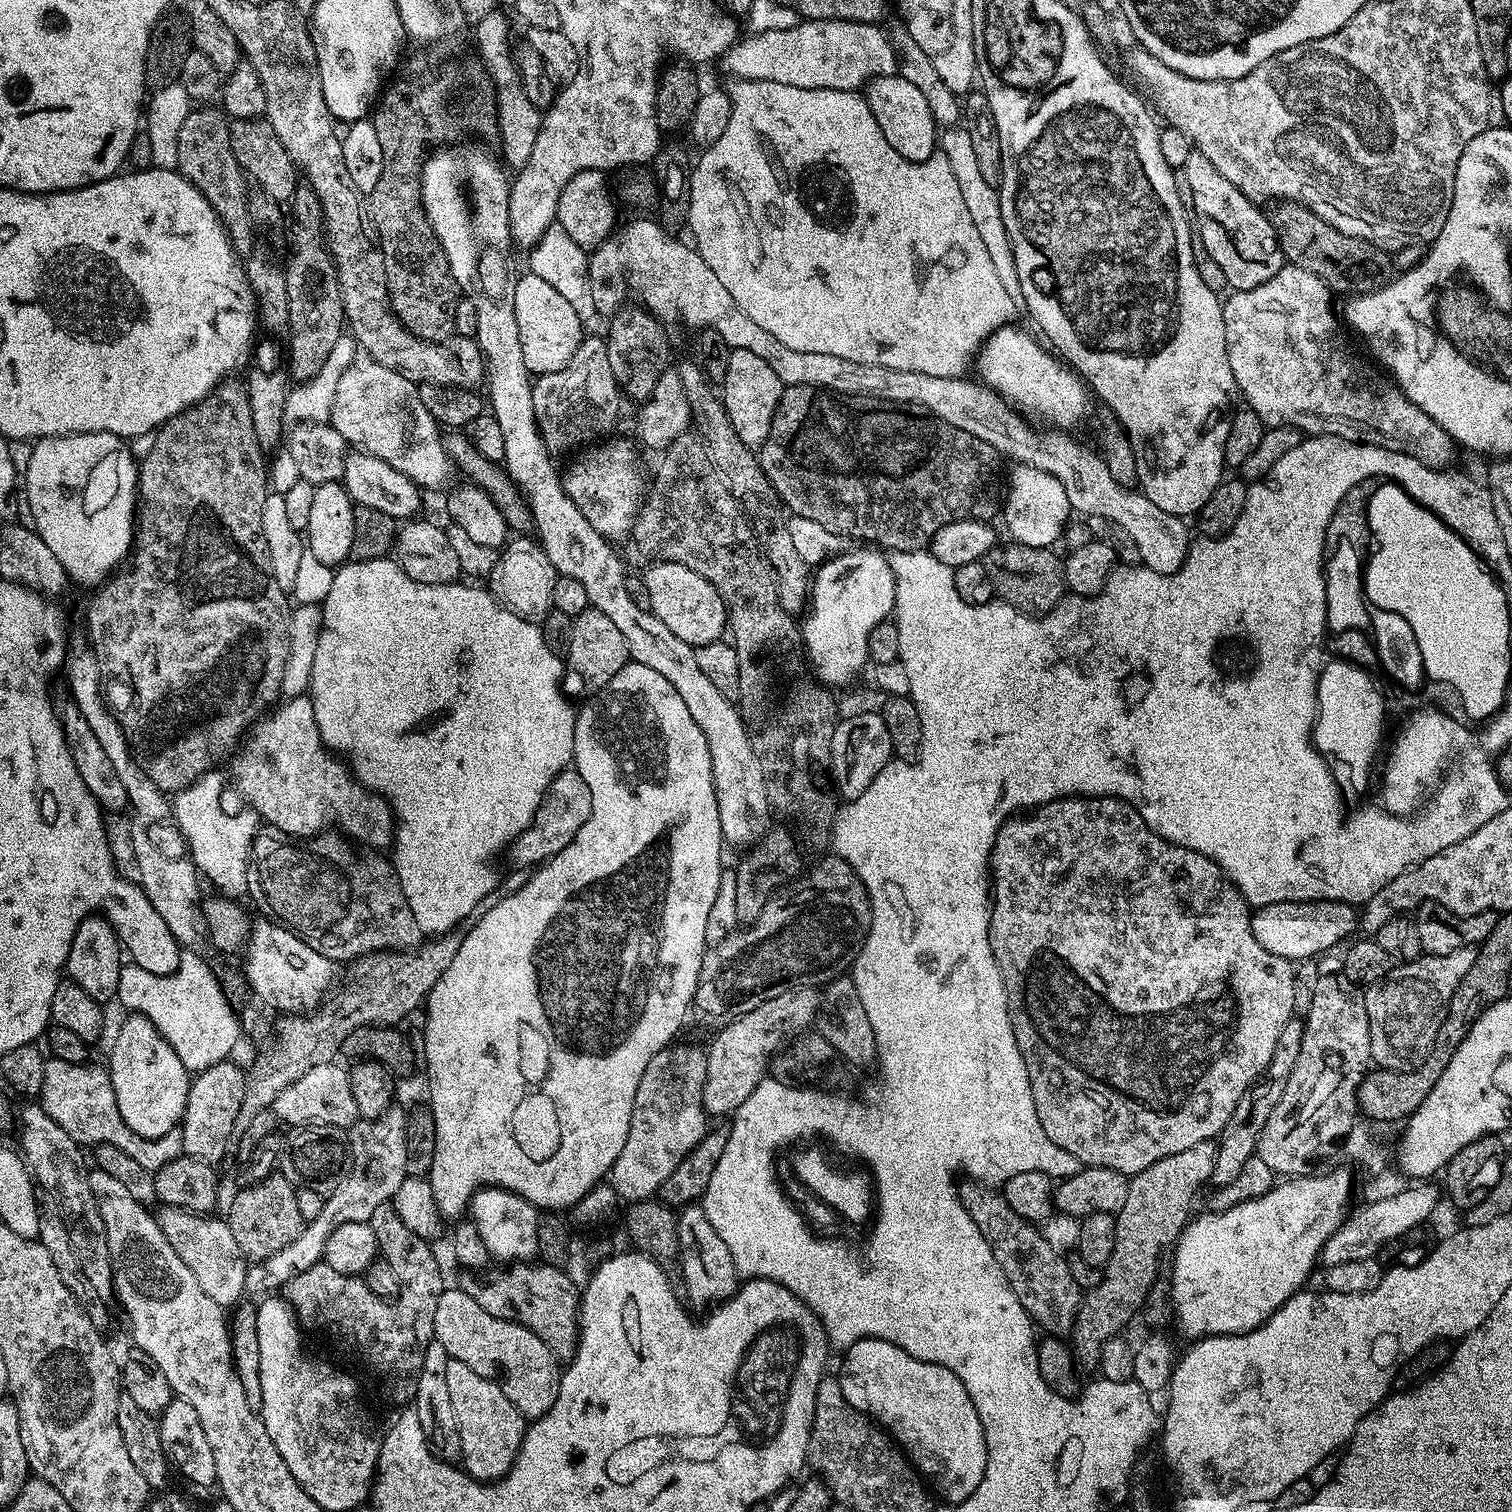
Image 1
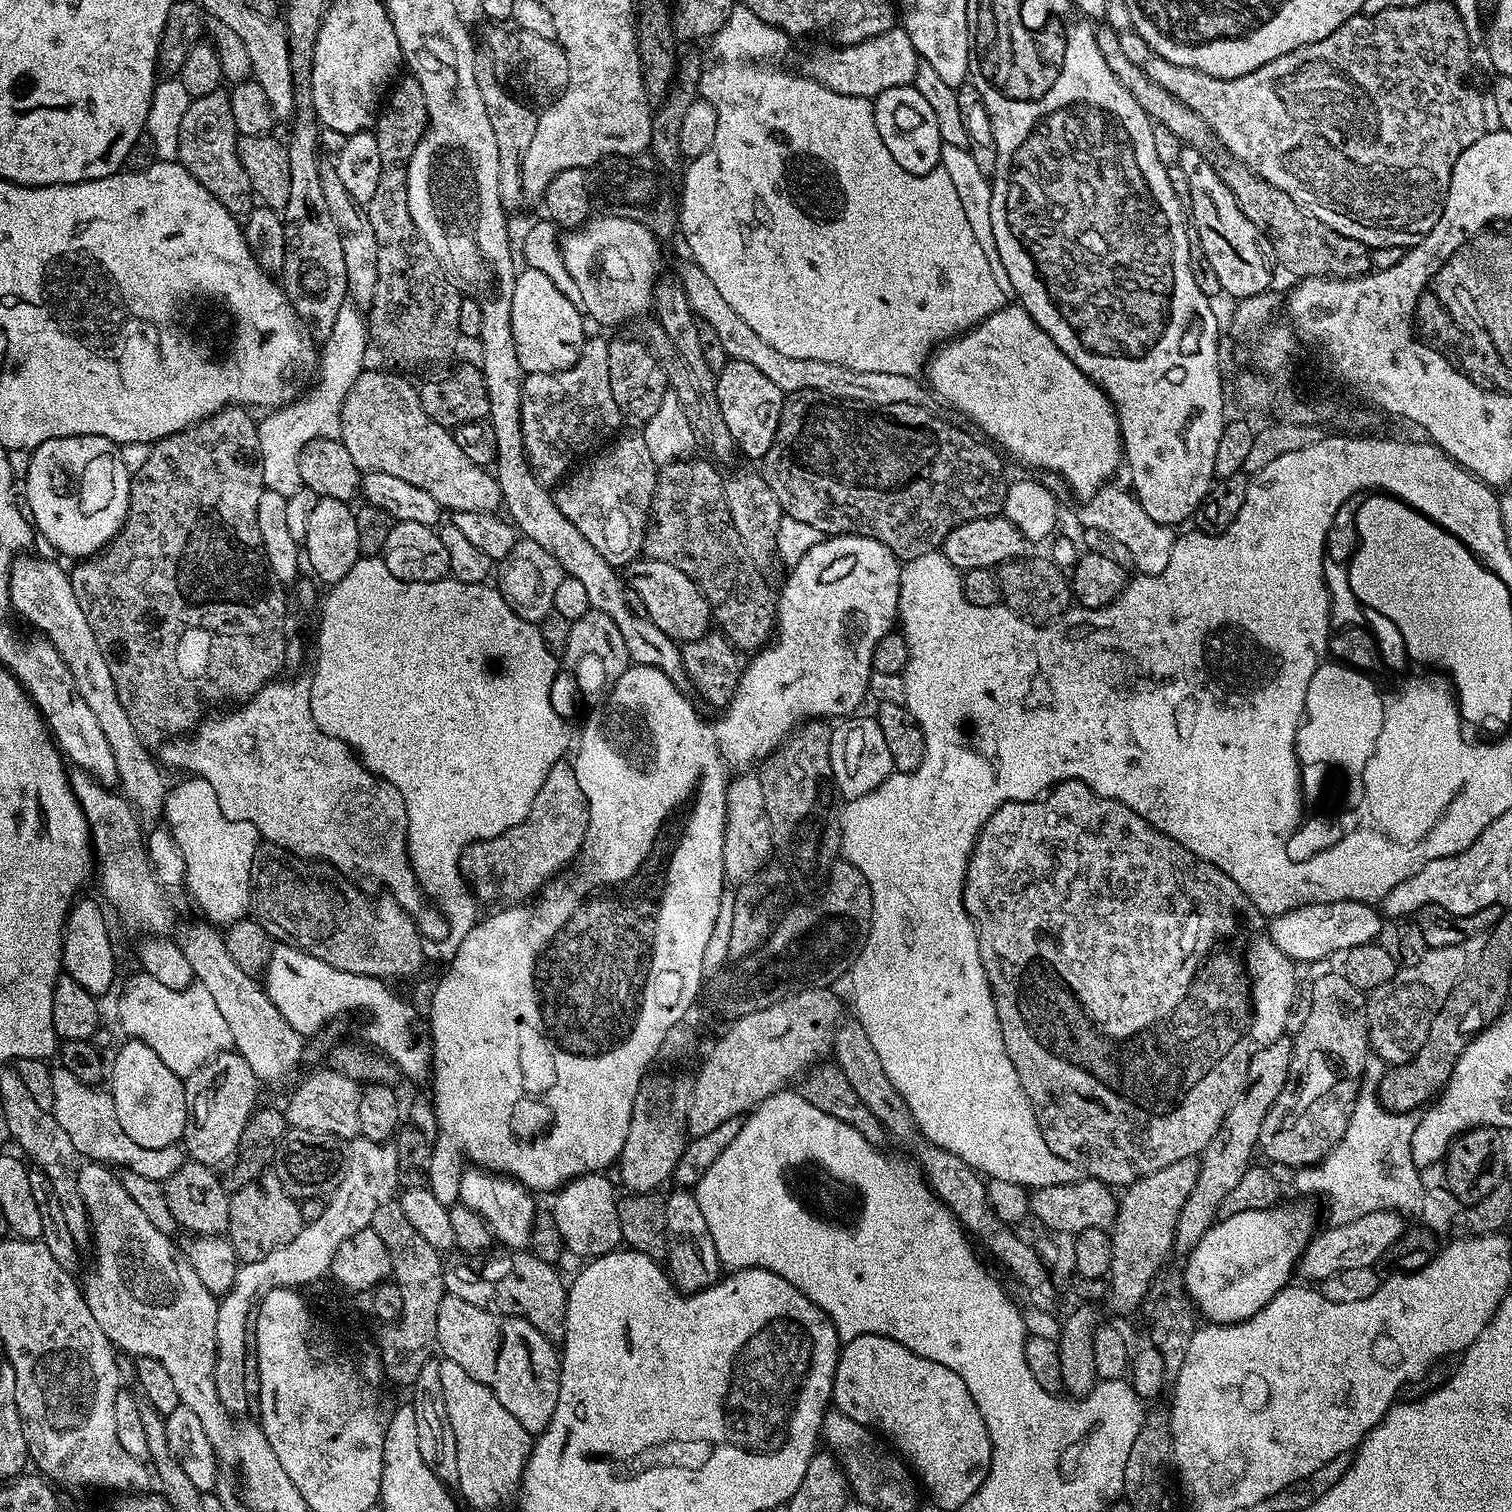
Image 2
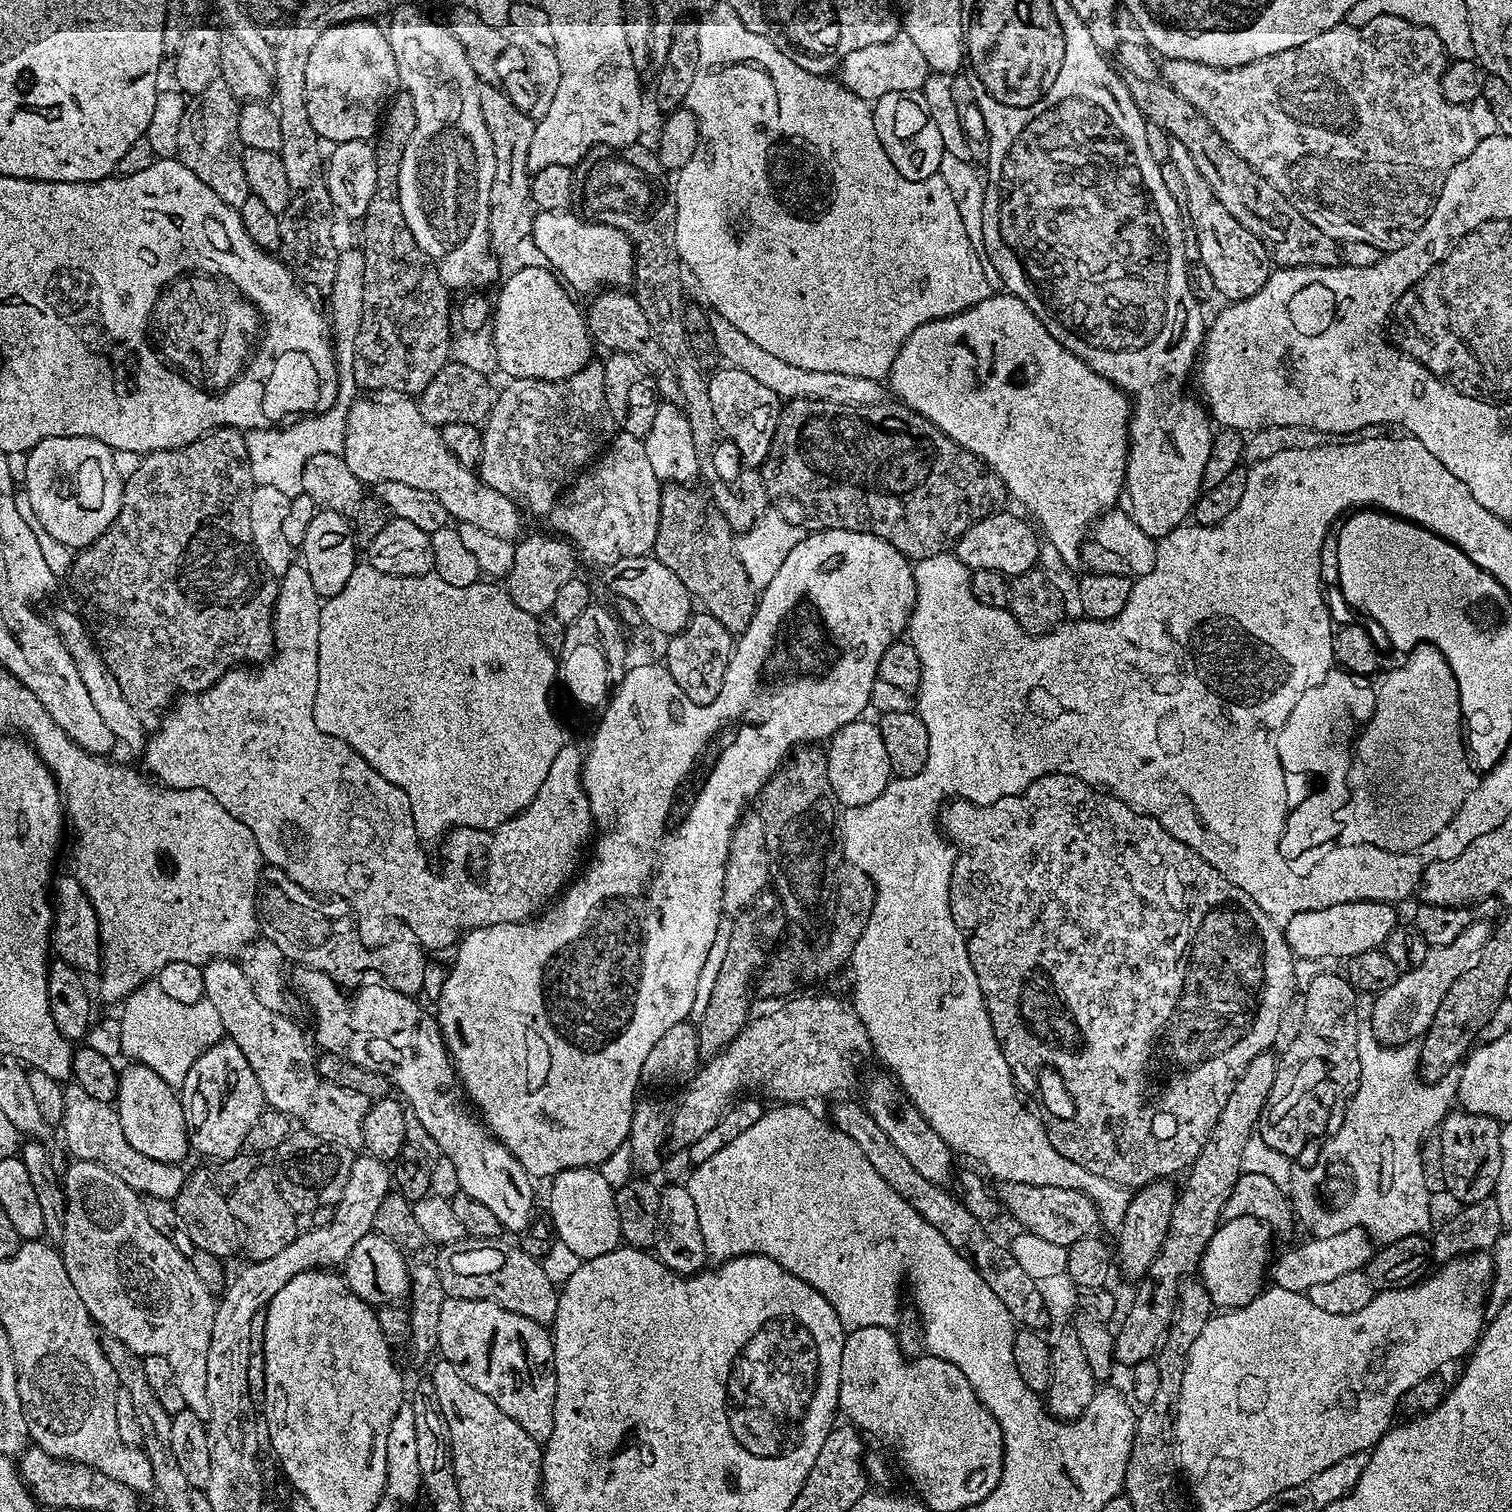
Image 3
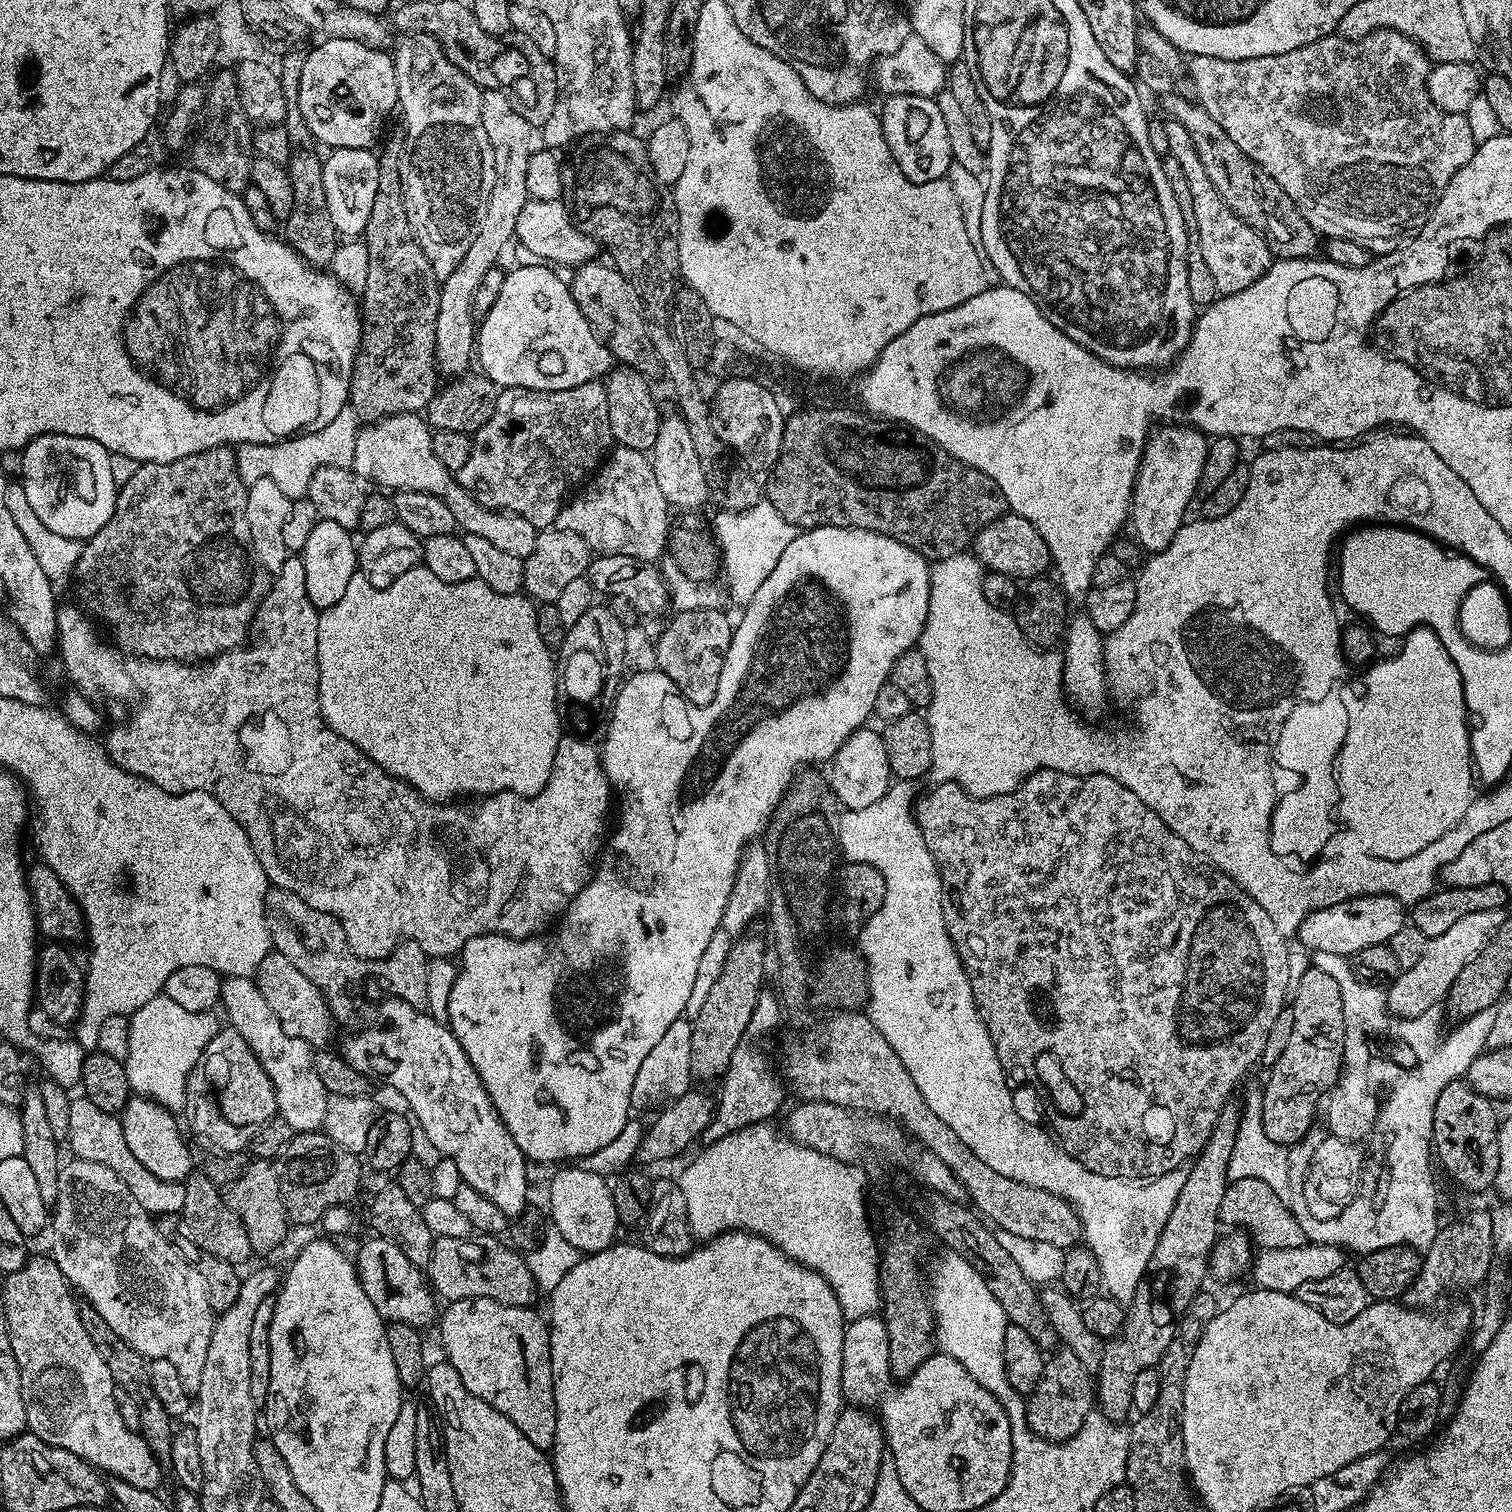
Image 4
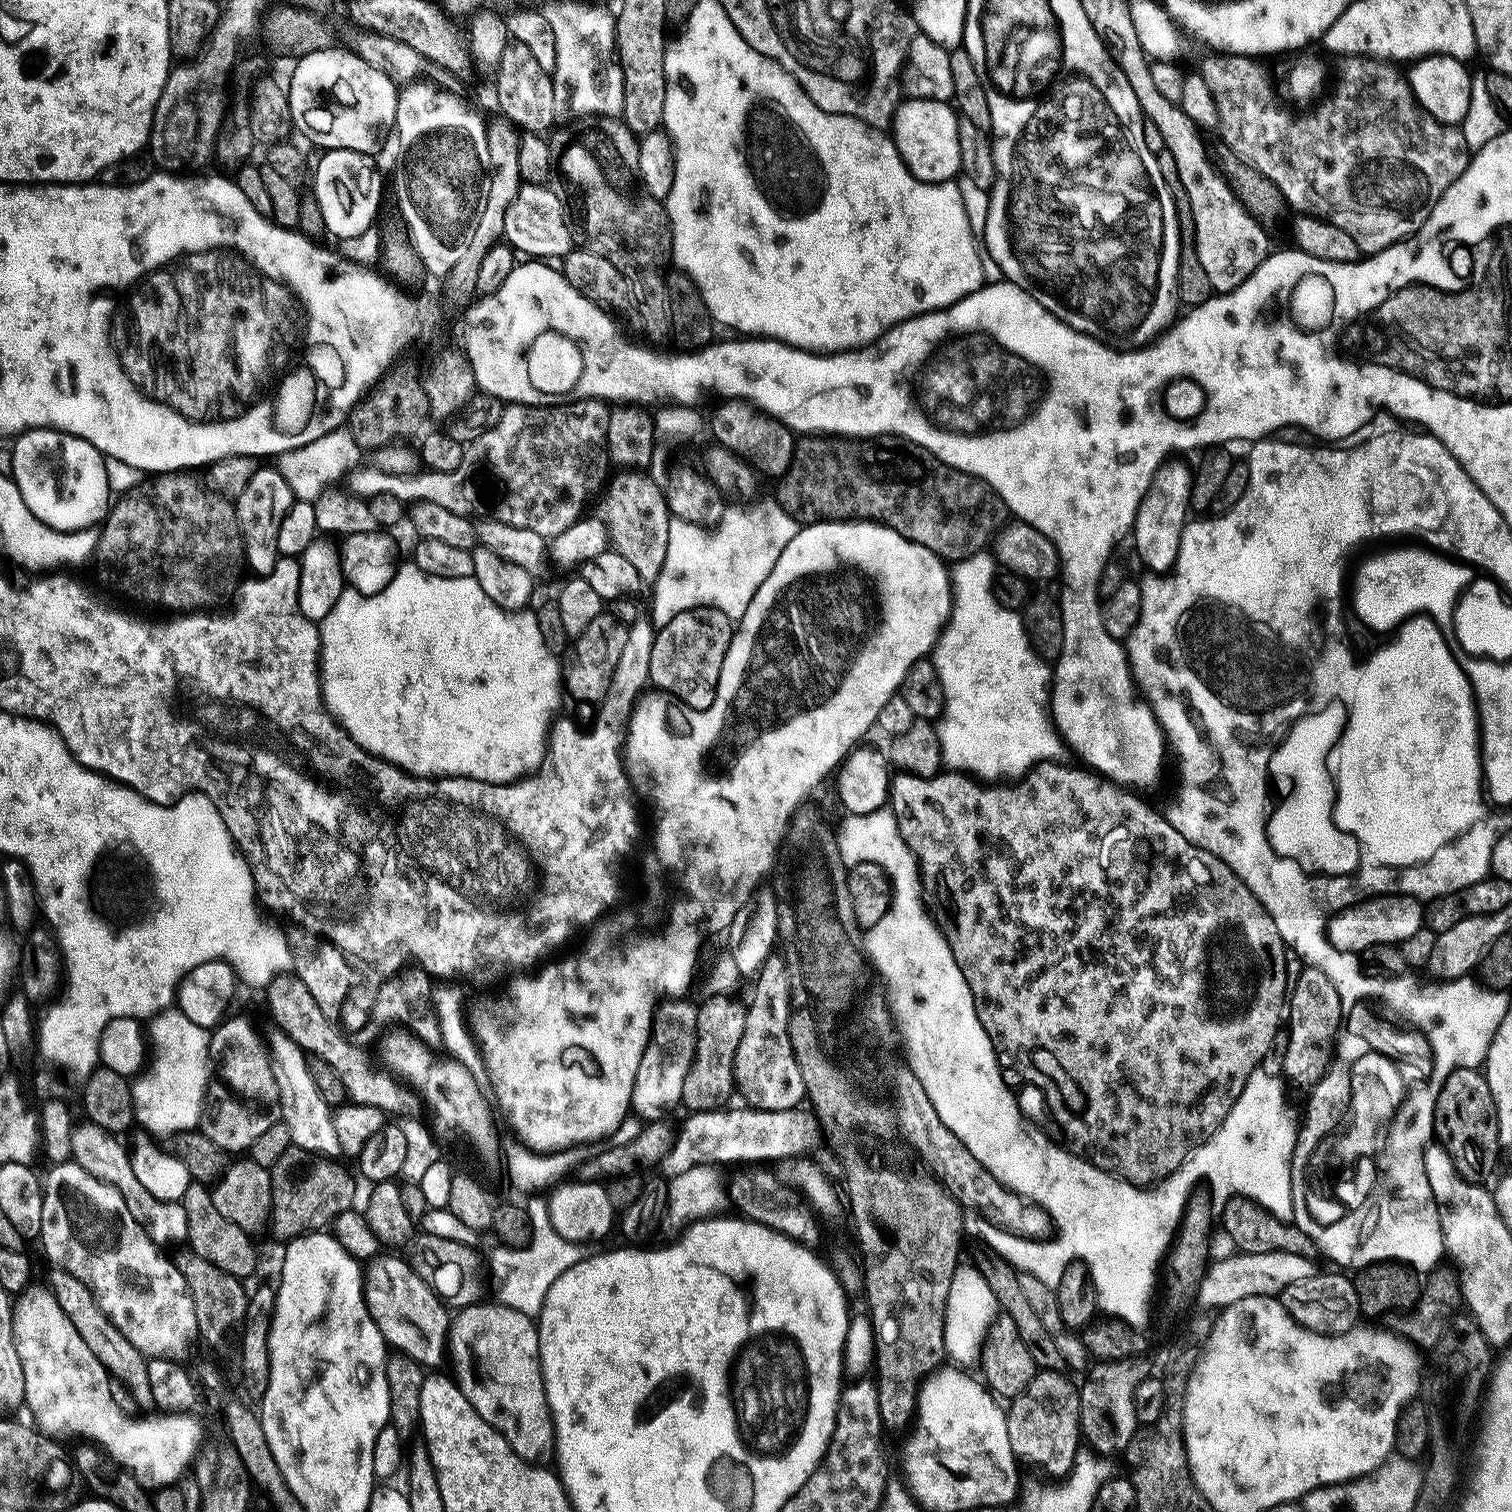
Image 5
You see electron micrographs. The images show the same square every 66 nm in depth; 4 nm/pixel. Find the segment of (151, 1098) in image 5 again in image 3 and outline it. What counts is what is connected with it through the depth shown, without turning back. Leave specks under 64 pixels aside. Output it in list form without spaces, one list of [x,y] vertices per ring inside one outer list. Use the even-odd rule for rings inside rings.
[[[149,982],[141,988],[136,988],[122,1001],[121,1012],[118,1017],[121,1022],[121,1053],[128,1055],[129,1061],[137,1064],[144,1064],[154,1074],[165,1080],[170,1085],[179,1086],[184,1083],[190,1066],[210,1046],[214,1046],[225,1035],[222,1026],[222,1018],[218,1018],[218,1010],[214,1010],[208,999],[202,999],[197,1004],[177,1002],[174,998],[168,997],[161,990],[159,983]]]

